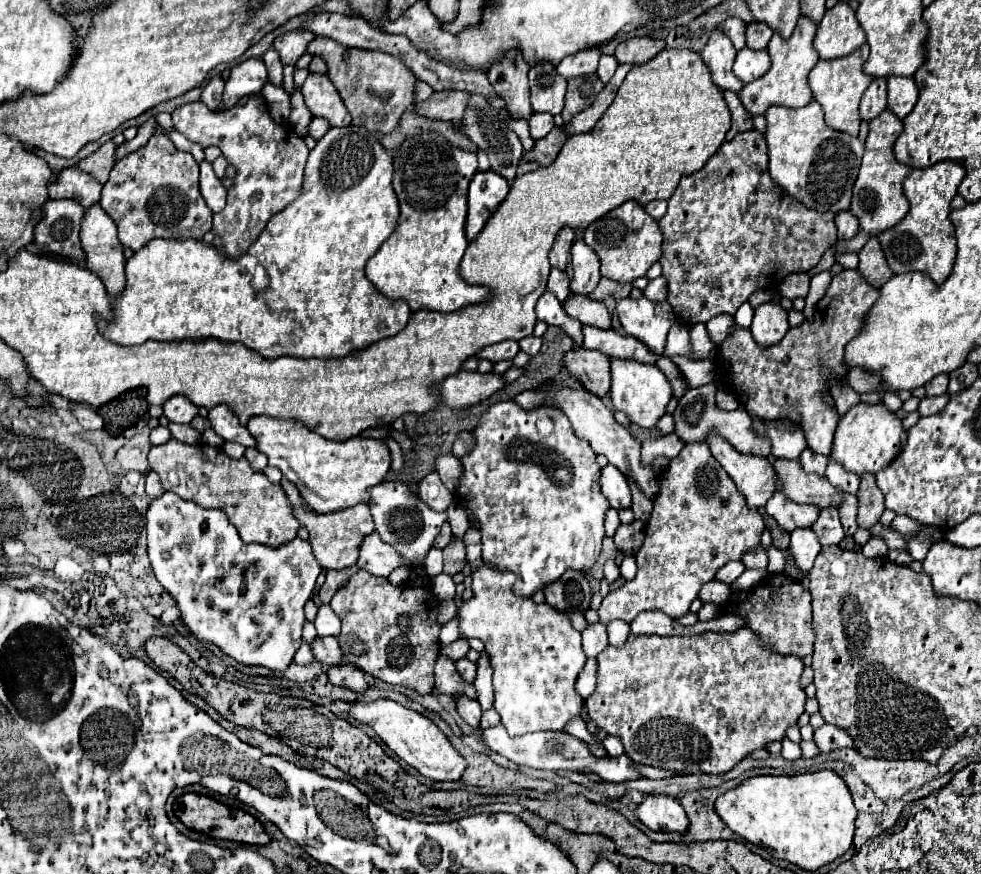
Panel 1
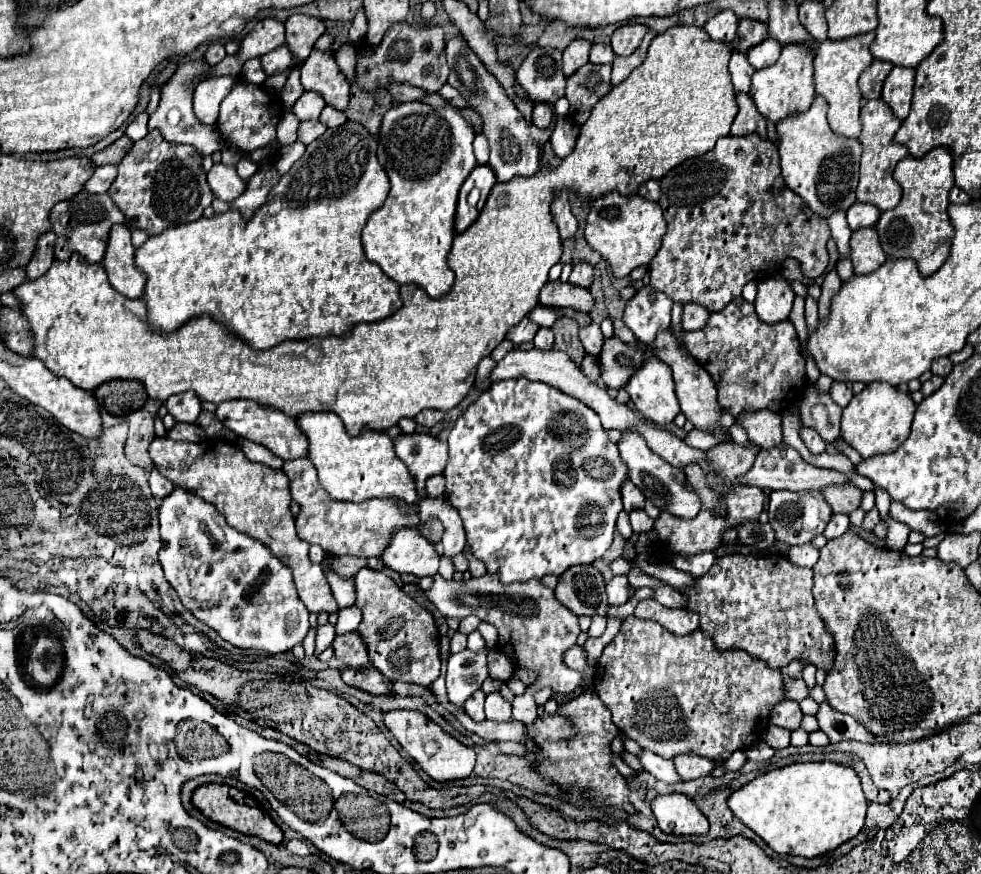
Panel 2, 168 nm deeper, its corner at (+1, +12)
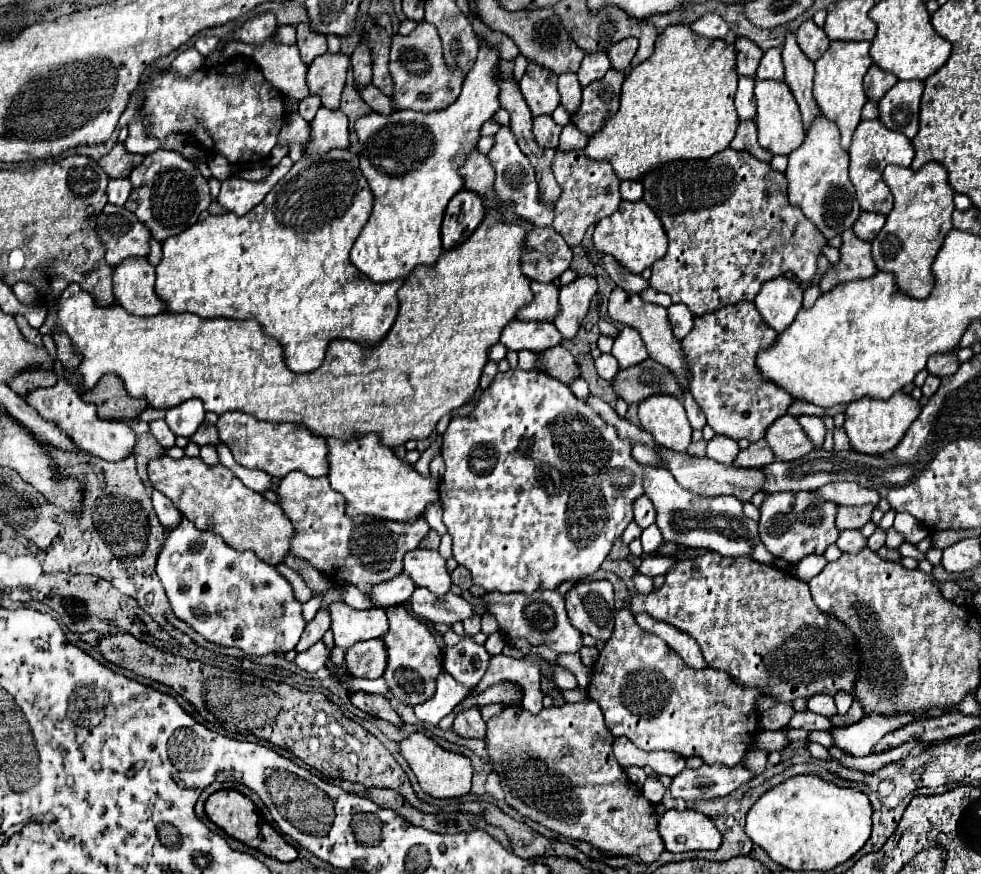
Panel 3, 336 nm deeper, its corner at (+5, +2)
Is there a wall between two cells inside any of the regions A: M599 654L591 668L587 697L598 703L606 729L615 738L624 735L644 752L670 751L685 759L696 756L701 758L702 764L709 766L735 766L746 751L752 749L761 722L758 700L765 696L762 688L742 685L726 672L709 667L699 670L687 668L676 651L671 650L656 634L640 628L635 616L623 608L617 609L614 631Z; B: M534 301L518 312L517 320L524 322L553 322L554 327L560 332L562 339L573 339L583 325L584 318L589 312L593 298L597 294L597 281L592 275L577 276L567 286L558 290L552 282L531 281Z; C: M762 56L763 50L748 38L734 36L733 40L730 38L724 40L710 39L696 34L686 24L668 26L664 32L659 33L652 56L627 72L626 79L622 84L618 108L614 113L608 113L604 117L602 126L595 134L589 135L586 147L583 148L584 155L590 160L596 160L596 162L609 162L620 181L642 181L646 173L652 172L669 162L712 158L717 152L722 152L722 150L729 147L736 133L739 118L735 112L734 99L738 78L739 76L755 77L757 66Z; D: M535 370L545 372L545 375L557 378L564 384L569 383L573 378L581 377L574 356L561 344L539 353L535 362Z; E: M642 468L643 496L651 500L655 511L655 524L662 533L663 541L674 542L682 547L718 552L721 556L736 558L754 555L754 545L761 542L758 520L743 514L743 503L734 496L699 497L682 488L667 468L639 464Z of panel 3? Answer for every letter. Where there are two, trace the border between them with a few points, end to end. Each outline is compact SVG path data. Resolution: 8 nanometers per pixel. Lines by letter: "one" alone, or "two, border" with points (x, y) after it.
A: one
B: two, border (559, 289), (559, 308), (553, 321)
C: two, border (733, 40), (734, 66), (735, 71), (739, 75)
D: one
E: one

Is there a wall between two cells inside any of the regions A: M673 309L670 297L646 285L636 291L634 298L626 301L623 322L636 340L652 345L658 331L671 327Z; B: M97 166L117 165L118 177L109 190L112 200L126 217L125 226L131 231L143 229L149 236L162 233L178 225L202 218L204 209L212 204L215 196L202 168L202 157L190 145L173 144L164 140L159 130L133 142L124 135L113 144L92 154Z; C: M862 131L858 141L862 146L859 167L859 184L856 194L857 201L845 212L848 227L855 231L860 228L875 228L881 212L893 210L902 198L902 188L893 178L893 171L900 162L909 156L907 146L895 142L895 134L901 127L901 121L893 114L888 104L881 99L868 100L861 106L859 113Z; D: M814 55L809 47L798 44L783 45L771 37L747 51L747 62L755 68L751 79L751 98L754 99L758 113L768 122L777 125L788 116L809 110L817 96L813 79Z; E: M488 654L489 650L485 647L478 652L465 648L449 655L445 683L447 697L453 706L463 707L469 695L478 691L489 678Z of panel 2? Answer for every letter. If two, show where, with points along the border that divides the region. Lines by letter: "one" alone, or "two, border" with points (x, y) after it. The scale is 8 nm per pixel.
A: one
B: two, border (133, 142), (122, 159), (116, 164)
C: two, border (856, 201), (875, 205), (881, 211)
D: two, border (783, 45), (775, 62), (755, 70)
E: one

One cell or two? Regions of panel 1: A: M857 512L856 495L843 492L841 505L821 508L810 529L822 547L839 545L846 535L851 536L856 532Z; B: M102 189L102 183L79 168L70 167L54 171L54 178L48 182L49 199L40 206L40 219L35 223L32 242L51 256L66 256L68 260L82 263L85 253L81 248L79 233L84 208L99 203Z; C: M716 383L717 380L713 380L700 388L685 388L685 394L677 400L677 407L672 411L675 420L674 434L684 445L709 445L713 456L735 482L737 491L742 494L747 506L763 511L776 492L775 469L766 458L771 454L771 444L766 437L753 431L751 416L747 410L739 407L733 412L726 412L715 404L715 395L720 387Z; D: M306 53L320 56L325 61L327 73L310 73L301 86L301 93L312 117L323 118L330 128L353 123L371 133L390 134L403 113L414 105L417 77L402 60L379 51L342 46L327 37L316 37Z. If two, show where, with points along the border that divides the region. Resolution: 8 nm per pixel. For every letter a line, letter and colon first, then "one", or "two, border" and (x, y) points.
A: two, border (838, 507), (838, 518), (846, 534)
B: two, border (49, 199), (70, 198), (84, 207)
C: two, border (706, 443), (712, 435), (718, 436), (722, 437), (741, 453), (753, 453), (765, 457)
D: two, border (325, 75), (334, 85), (352, 122)

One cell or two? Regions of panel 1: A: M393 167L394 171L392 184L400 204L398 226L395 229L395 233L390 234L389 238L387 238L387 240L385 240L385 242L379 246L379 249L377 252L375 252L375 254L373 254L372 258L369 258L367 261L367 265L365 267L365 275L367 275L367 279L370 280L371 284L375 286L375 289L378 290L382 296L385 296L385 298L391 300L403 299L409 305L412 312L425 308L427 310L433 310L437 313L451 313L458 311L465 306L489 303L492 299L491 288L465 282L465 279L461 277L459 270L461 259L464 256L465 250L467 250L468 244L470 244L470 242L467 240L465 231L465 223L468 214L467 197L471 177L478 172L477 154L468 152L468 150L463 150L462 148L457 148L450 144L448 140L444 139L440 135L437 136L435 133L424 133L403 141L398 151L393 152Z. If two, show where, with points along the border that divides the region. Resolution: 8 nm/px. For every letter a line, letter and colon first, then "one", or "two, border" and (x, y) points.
A: one

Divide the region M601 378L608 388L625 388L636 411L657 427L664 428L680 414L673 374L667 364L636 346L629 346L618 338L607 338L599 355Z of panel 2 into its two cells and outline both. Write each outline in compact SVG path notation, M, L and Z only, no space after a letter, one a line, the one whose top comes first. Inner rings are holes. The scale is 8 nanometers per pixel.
M607 338L599 355L601 378L608 388L624 388L635 371L643 366L648 353L618 338Z
M647 355L643 366L635 371L624 386L636 411L657 427L664 428L680 414L673 374L667 364Z

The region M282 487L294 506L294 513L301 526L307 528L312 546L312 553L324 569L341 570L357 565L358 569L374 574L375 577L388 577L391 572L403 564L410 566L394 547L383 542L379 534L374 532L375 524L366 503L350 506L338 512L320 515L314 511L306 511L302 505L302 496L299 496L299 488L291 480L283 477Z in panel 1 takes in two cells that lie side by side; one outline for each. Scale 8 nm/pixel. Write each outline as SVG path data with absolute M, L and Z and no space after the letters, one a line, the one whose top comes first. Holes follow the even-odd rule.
M283 477L281 483L284 492L294 506L295 517L299 520L300 525L307 528L309 532L308 542L310 542L312 553L315 553L315 558L317 558L321 567L338 571L356 565L358 549L359 545L362 545L363 536L371 534L375 530L374 520L366 503L320 515L314 511L306 511L302 505L302 496L299 496L299 488L295 483L285 477Z
M373 531L363 536L356 558L358 569L374 574L375 577L388 577L395 568L403 564L410 566L394 547L383 542L379 534Z

